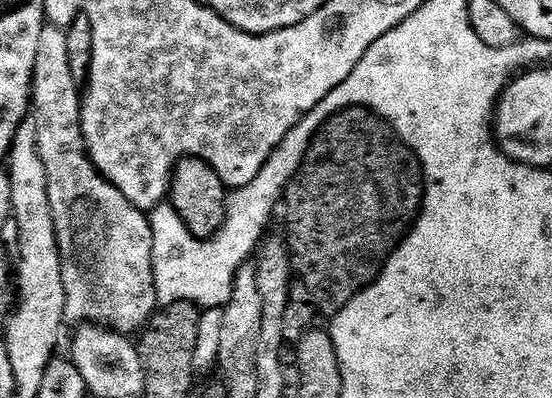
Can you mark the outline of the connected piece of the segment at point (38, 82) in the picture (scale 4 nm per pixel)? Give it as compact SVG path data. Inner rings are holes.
M52 23L46 24L45 30L39 37L39 55L35 55L35 71L33 72L33 100L32 108L37 113L37 127L35 126L35 138L39 144L39 152L45 161L45 170L49 175L49 189L53 202L53 221L57 224L57 243L61 247L61 270L63 271L63 287L65 288L65 312L70 318L73 317L77 323L104 323L106 326L115 328L119 333L133 335L142 327L148 325L150 317L159 309L157 304L157 288L155 287L155 271L153 270L153 227L149 223L148 216L138 209L125 192L118 189L108 177L104 176L100 169L94 164L93 157L87 148L86 137L82 132L81 107L83 104L83 93L77 90L78 74L73 72L73 64L69 58L67 47L67 32L62 26Z

